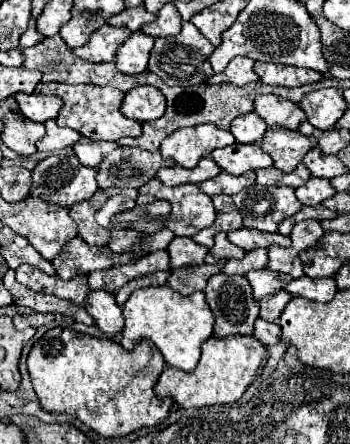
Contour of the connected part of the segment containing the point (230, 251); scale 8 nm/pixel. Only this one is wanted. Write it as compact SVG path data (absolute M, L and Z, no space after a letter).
M216 233L216 237L214 237L214 247L208 251L208 255L206 255L206 263L216 263L218 259L240 259L240 257L244 257L246 255L246 251L244 249L240 249L240 247L236 247L236 245L232 245L230 241L228 241L228 237L226 237L226 233Z

